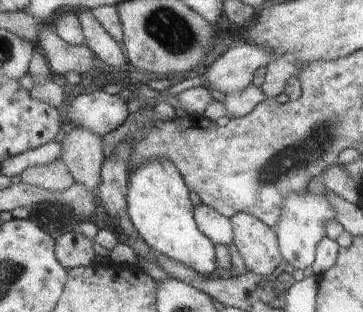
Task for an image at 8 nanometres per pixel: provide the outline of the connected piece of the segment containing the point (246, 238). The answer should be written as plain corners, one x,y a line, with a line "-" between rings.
246,212
237,213
231,220
235,229
234,244
246,269
260,275
272,275
284,260
275,229

